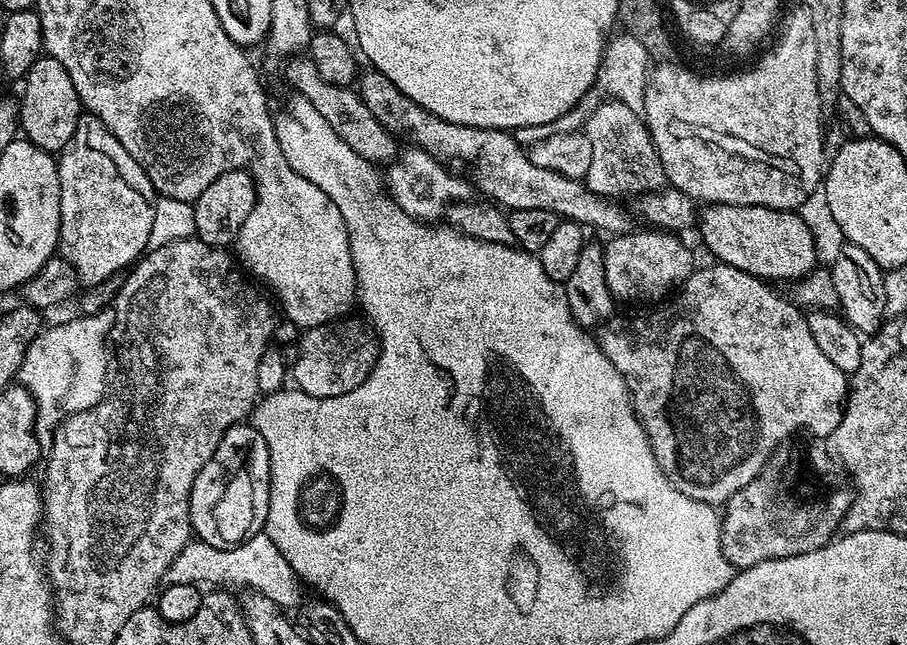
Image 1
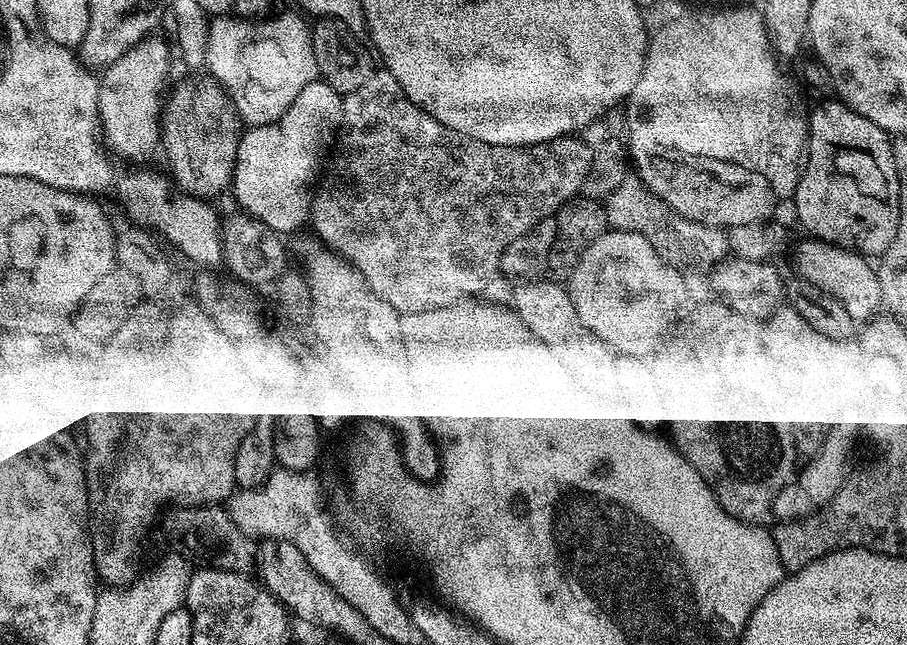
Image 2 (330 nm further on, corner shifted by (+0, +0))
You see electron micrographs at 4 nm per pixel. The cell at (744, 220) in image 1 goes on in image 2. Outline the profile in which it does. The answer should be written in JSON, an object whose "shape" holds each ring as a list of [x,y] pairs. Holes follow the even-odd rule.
{"shape":[[[804,238],[796,252],[800,263],[799,275],[807,277],[822,290],[834,294],[846,306],[850,318],[857,322],[868,322],[881,311],[882,286],[878,286],[875,267],[861,253],[826,244],[815,238]]]}

